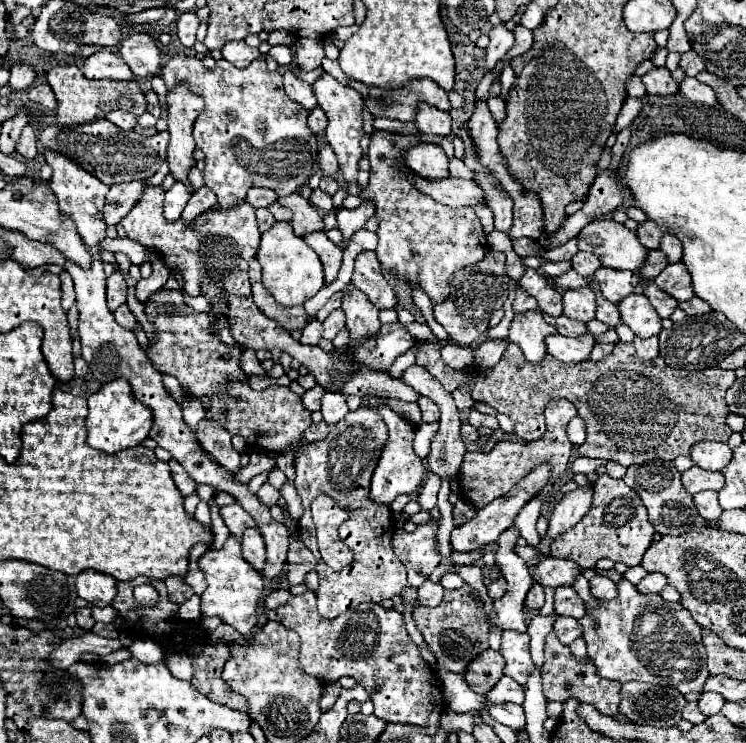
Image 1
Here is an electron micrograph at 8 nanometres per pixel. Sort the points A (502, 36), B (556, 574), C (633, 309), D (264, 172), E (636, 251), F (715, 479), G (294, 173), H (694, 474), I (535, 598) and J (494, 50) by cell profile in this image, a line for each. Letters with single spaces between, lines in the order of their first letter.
A J
B
C
D G
E
F H
I

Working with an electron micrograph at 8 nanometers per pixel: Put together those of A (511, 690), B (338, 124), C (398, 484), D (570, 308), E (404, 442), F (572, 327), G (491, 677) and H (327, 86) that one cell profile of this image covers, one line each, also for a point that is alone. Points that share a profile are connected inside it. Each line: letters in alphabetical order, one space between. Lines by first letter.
A
B H
C E
D
F
G

